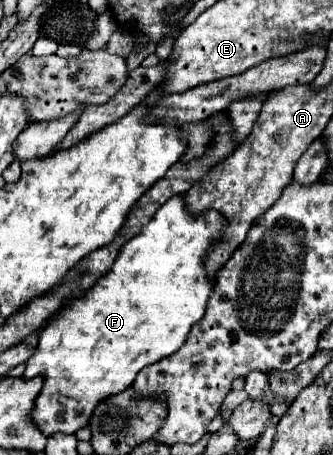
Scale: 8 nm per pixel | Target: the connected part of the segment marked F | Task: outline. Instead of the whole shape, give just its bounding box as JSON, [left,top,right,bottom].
[24,195,228,435]

